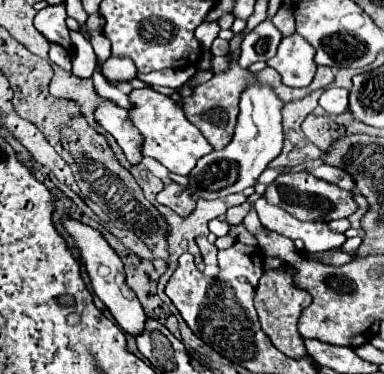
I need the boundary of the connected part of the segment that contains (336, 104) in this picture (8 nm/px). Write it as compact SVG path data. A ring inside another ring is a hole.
M335 87L333 89L325 89L321 99L319 99L319 105L331 115L339 115L339 113L349 111L347 97L349 97L347 89L335 89Z

